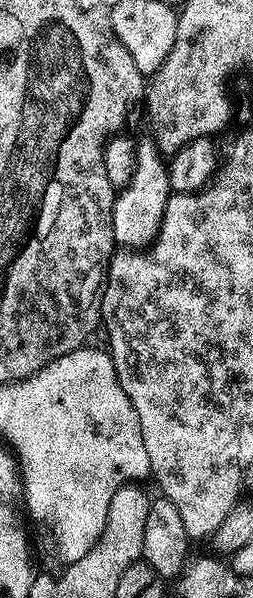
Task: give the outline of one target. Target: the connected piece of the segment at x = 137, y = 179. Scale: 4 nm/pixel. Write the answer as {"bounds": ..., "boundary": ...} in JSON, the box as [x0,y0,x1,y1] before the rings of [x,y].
{"bounds":[114,138,172,250],"boundary":[[[146,138],[138,144],[138,162],[136,170],[126,187],[121,189],[114,198],[114,227],[115,245],[126,250],[145,250],[154,243],[158,231],[162,229],[164,210],[172,195],[170,173],[163,153],[154,145],[153,139]]]}

